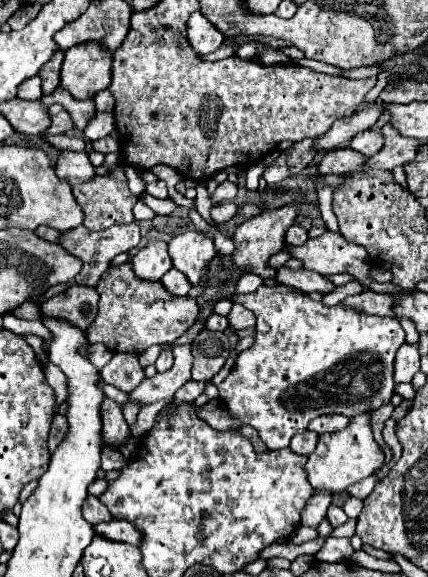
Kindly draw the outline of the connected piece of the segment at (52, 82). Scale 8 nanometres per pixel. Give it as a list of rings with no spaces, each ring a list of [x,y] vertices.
[[[57,50],[51,60],[47,64],[41,66],[39,70],[39,78],[41,78],[41,86],[45,94],[51,94],[57,86],[59,86],[59,68],[61,68],[61,60],[63,60],[63,52]]]

